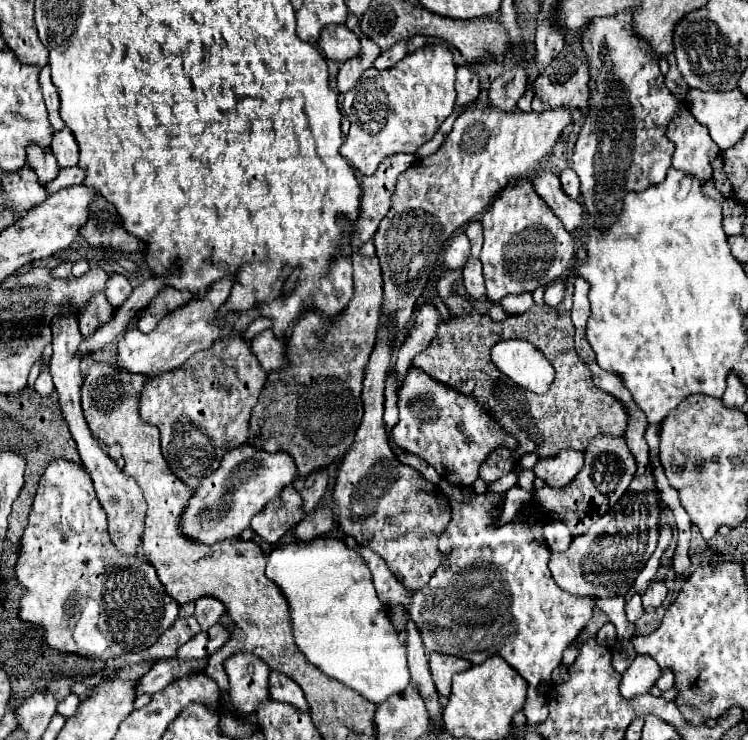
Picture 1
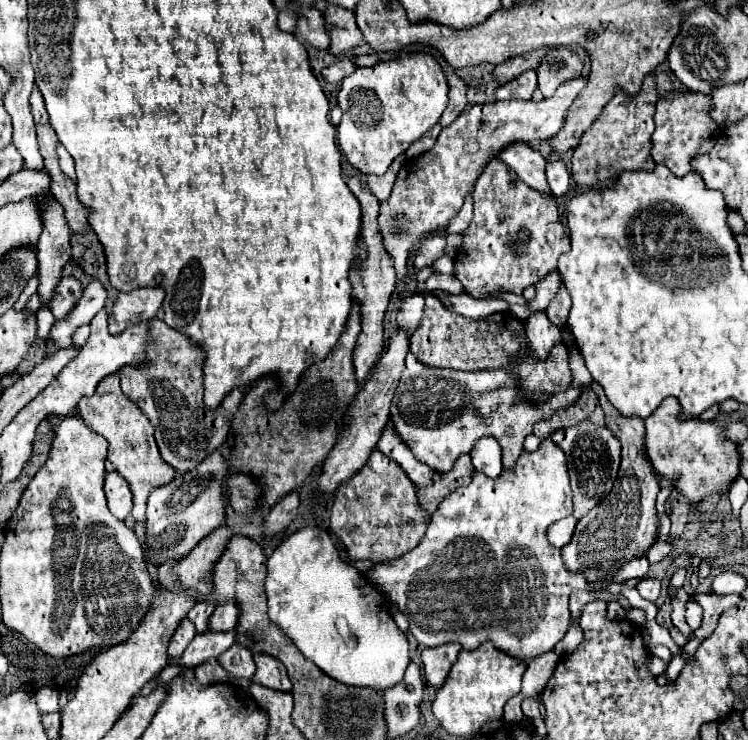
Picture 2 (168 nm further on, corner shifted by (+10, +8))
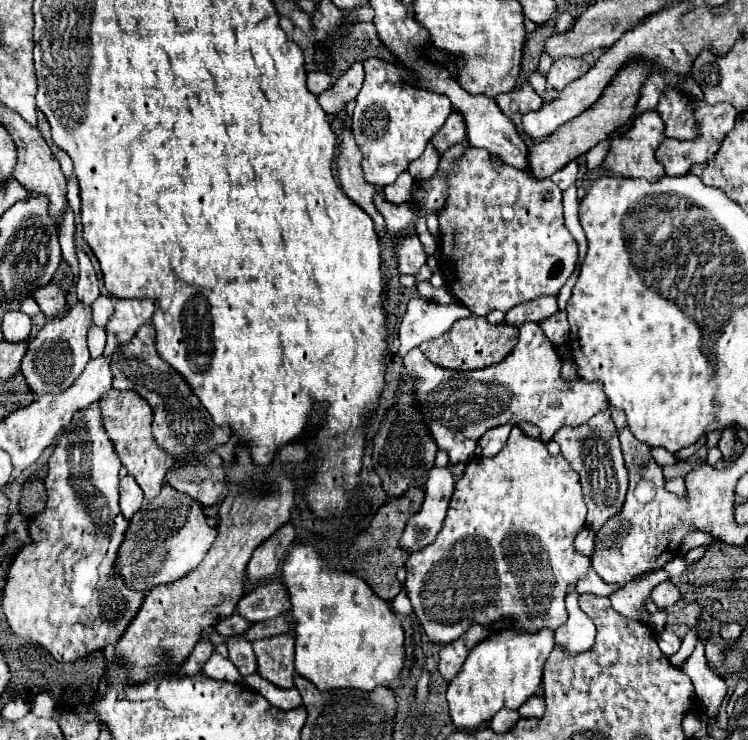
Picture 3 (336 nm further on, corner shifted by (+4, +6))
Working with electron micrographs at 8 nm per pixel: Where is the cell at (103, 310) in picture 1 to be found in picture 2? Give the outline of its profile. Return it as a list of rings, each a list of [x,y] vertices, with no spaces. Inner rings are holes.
[[[75,277],[61,279],[57,293],[53,297],[53,303],[51,303],[51,313],[57,319],[63,319],[65,315],[69,315],[73,311],[73,307],[81,299],[81,293],[83,293],[83,287],[81,287],[79,279],[75,279]]]

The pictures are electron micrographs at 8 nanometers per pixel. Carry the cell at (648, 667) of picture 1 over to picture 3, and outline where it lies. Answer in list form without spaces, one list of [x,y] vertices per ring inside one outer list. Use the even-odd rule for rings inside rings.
[[[697,645],[691,657],[681,665],[681,671],[689,675],[695,687],[695,697],[699,707],[705,715],[715,717],[719,711],[721,701],[727,695],[727,685],[721,677],[717,677],[709,667],[705,659],[705,645]]]

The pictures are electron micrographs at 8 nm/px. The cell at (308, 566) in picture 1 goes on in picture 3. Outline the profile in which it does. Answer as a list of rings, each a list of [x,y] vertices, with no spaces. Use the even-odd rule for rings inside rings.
[[[299,545],[295,547],[287,561],[283,563],[283,575],[281,579],[285,581],[293,611],[291,615],[297,621],[295,633],[297,633],[297,643],[295,643],[295,673],[311,681],[319,691],[331,691],[331,689],[341,689],[341,687],[359,687],[359,689],[375,689],[377,685],[387,685],[391,687],[401,679],[403,663],[405,663],[405,635],[399,617],[389,609],[389,603],[379,599],[371,587],[349,573],[339,573],[325,569],[323,559],[317,555],[317,551],[311,545]]]

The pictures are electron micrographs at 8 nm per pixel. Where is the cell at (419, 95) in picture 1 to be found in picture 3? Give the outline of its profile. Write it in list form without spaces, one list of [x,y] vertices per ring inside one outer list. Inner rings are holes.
[[[367,59],[363,67],[365,81],[357,95],[351,129],[363,153],[361,169],[365,181],[375,187],[387,187],[395,183],[399,173],[407,171],[409,163],[425,151],[427,143],[443,127],[453,109],[451,101],[445,95],[437,95],[411,85],[409,73],[399,65]]]

